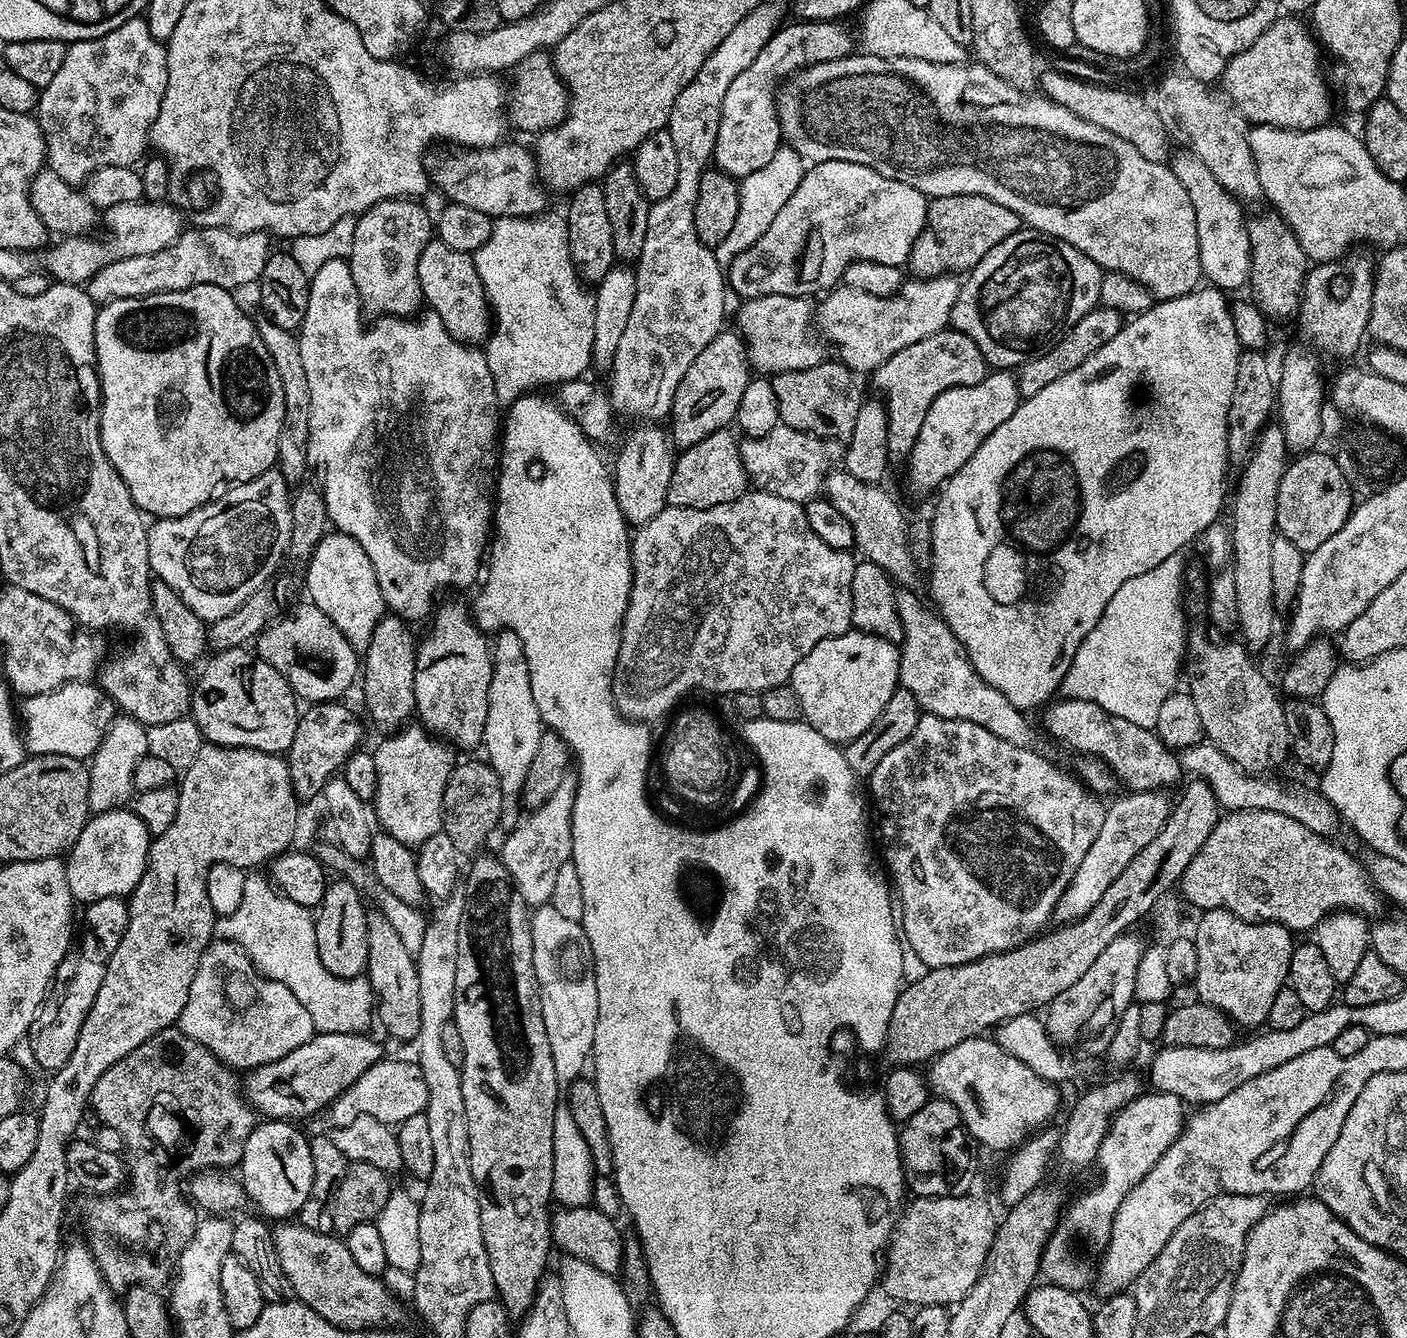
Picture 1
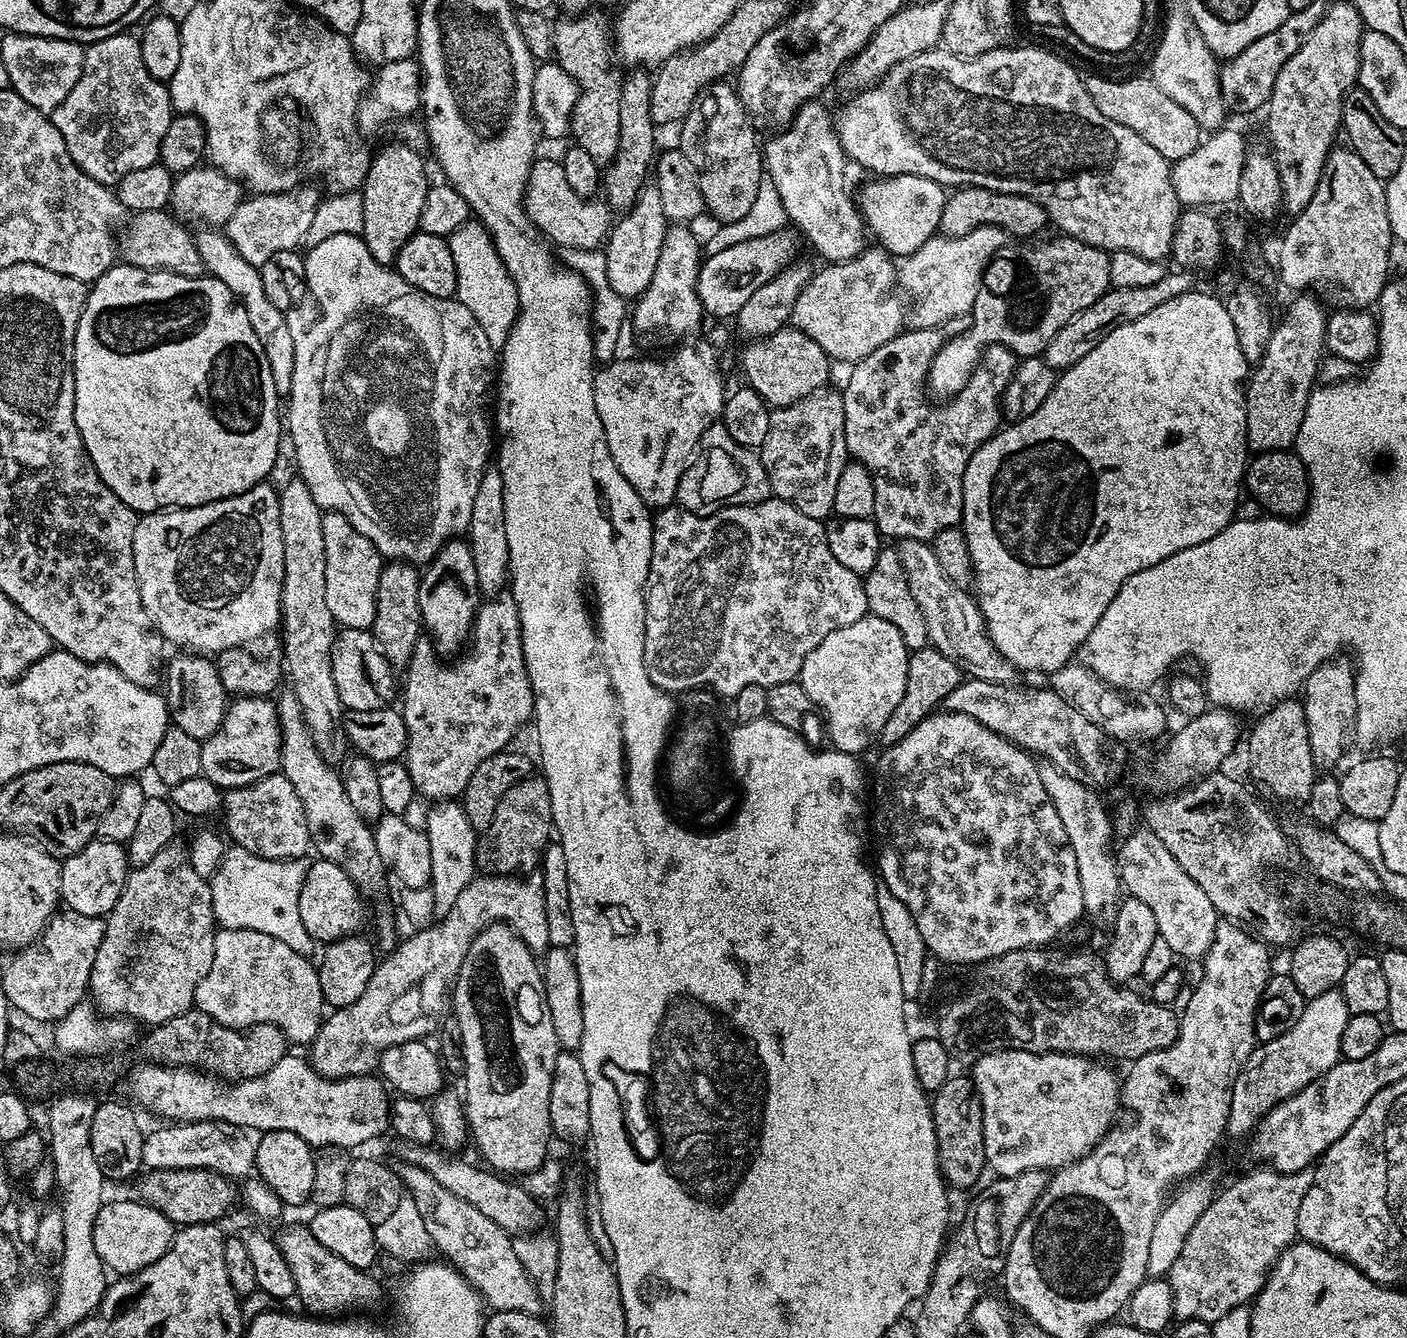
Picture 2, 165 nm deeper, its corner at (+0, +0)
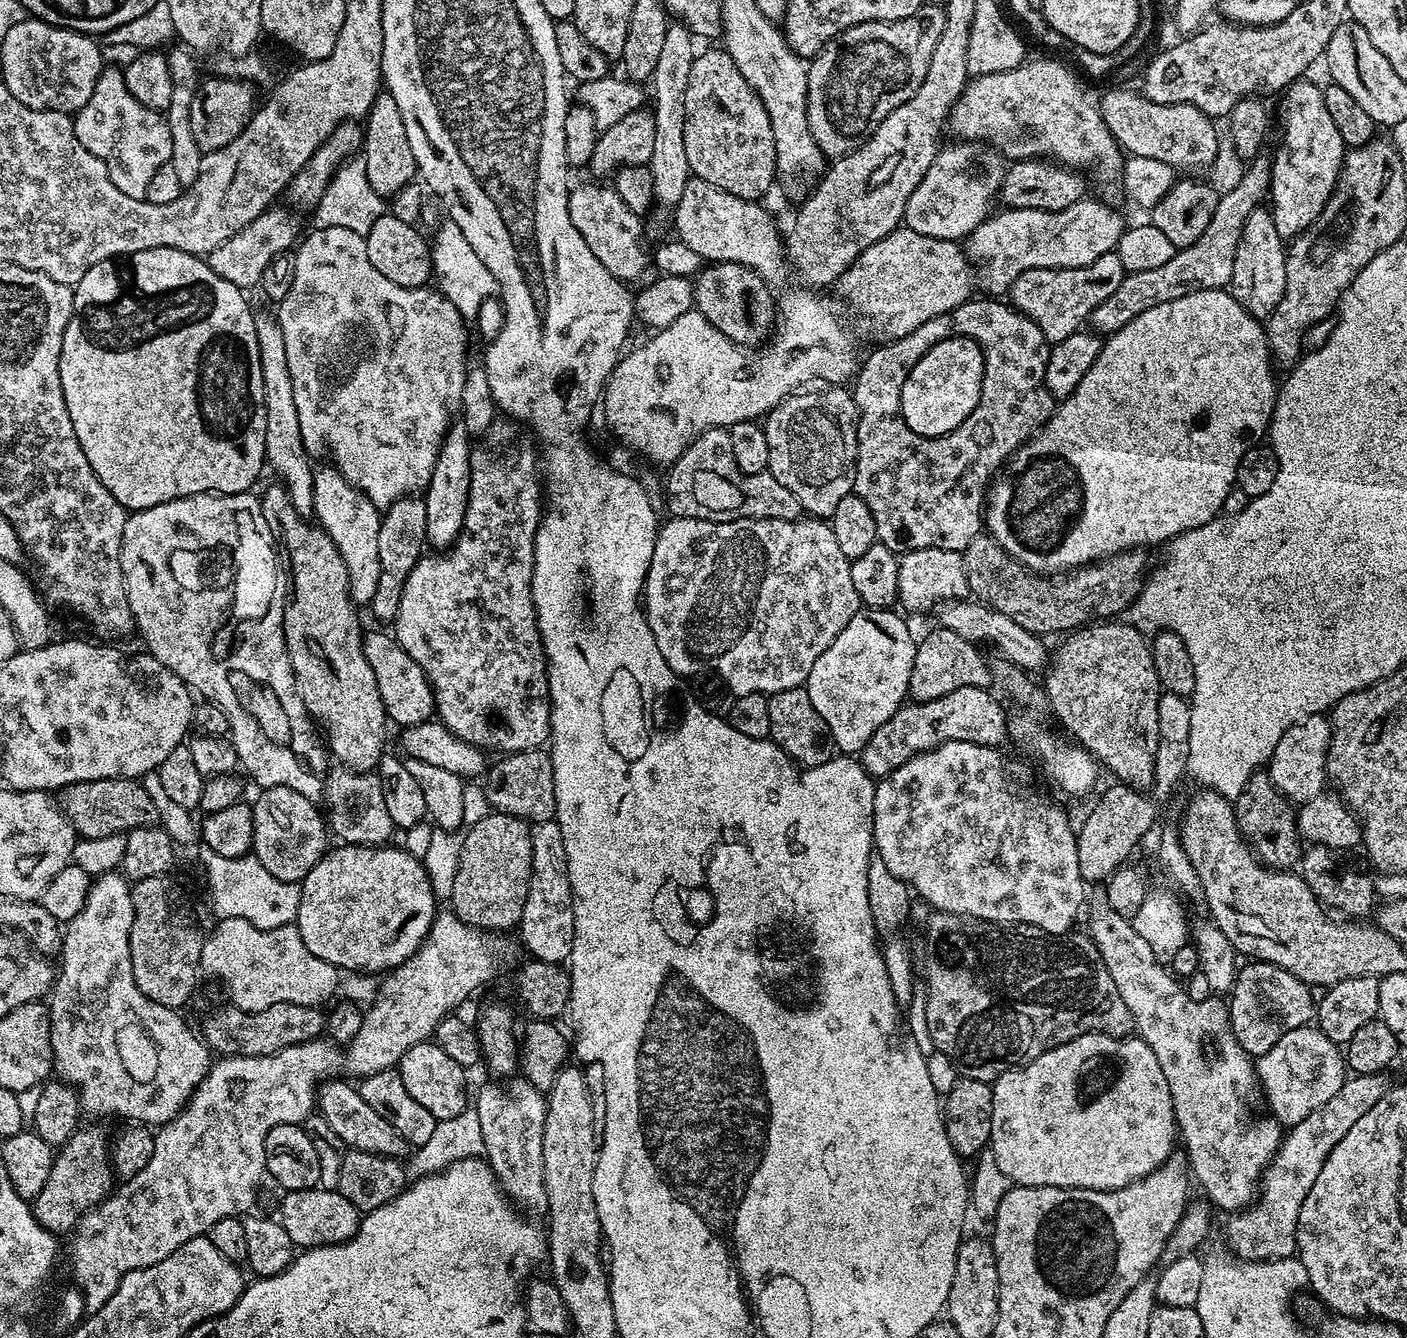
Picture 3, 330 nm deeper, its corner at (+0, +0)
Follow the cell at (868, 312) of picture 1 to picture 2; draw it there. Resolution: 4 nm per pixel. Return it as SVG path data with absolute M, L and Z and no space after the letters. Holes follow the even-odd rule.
M985 226L961 236L935 234L918 246L918 250L903 257L898 264L898 284L908 291L911 327L938 328L950 322L950 318L967 317L974 306L974 298L978 298L986 266L1005 244L1003 227Z

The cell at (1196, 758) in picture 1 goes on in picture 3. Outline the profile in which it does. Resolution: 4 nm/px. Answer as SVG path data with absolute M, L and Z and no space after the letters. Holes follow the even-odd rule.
M957 598L940 601L934 609L934 616L937 616L937 623L941 627L954 631L967 641L975 644L982 644L986 641L992 644L1003 659L1018 665L1024 671L1035 672L1034 670L1038 669L1041 671L1049 661L1050 652L1047 652L1044 646L1045 641L1041 637L1033 635L1001 611L994 610L977 600Z

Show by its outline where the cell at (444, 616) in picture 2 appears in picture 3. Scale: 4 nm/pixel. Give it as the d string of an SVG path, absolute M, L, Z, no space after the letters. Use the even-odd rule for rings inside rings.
M456 422L449 427L442 437L440 453L434 466L434 474L430 478L422 499L426 506L426 534L427 543L432 544L433 549L447 550L455 544L460 537L460 531L464 525L466 512L468 510L468 495L470 494L470 454L474 447L468 431L464 429L463 423Z

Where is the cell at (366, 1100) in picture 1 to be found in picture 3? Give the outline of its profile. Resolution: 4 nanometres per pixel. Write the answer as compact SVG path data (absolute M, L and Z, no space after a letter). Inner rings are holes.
M119 871L106 872L95 877L92 889L88 892L86 902L74 918L67 921L66 931L62 936L62 953L64 961L58 964L58 975L55 977L50 993L48 1013L50 1014L50 1046L52 1047L52 1062L54 1072L66 1084L71 1084L80 1095L80 1107L92 1116L108 1116L111 1112L129 1112L132 1116L161 1116L161 1121L173 1120L188 1104L188 1099L196 1093L196 1087L206 1078L209 1068L214 1063L213 1053L203 1039L180 1017L181 1013L175 1008L167 1008L155 1004L142 990L138 990L138 982L134 982L134 970L130 962L130 926L134 922L134 902L129 881Z

